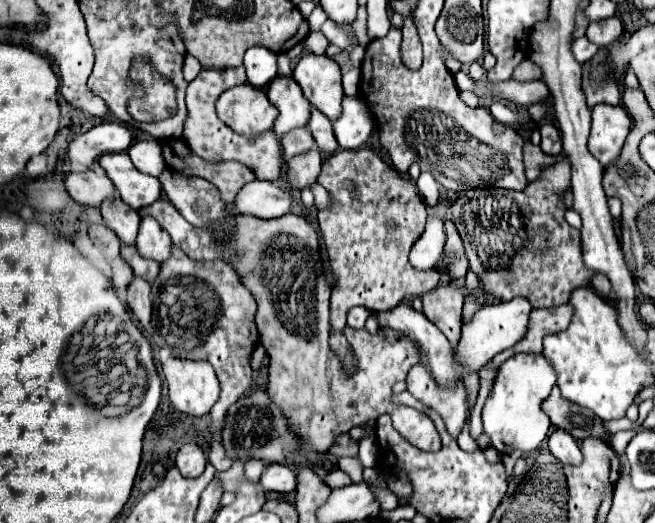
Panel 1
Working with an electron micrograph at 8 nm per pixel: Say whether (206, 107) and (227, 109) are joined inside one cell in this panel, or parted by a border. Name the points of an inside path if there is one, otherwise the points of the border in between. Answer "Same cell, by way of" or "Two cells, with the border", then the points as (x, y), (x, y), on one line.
Two cells, with the border (247, 82), (230, 87), (230, 89), (220, 95), (216, 103), (218, 117), (230, 129), (247, 138), (256, 138), (263, 132), (273, 130)

